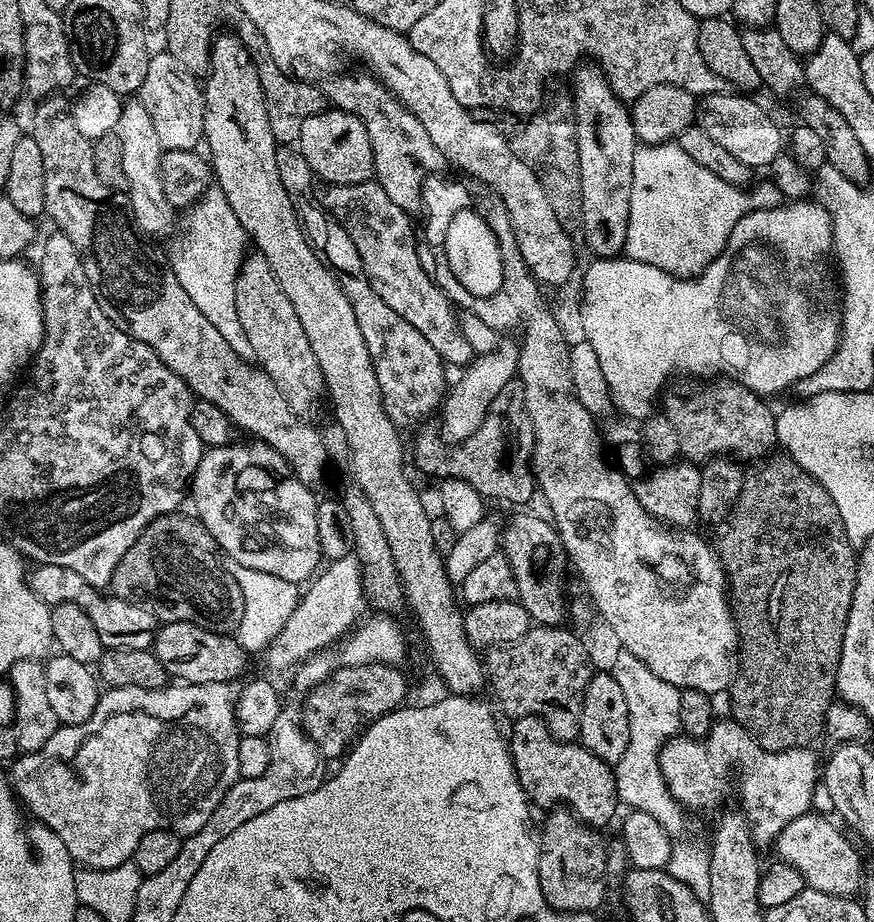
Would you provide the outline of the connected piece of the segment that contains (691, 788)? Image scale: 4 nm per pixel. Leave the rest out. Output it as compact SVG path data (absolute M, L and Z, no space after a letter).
M712 726L712 731L703 738L687 734L677 734L664 743L660 748L660 769L662 778L670 790L670 794L679 804L683 804L689 813L704 812L716 800L716 795L724 788L724 775L728 772L728 764L735 760L747 762L751 756L756 756L756 768L751 768L745 763L740 776L740 800L742 811L747 819L749 828L752 829L752 839L757 845L771 845L776 837L788 823L800 815L807 813L813 807L812 793L818 783L818 766L816 770L816 756L811 747L792 748L792 756L780 756L780 764L796 764L796 772L772 772L772 752L762 745L757 744L751 732L745 728L718 728Z

